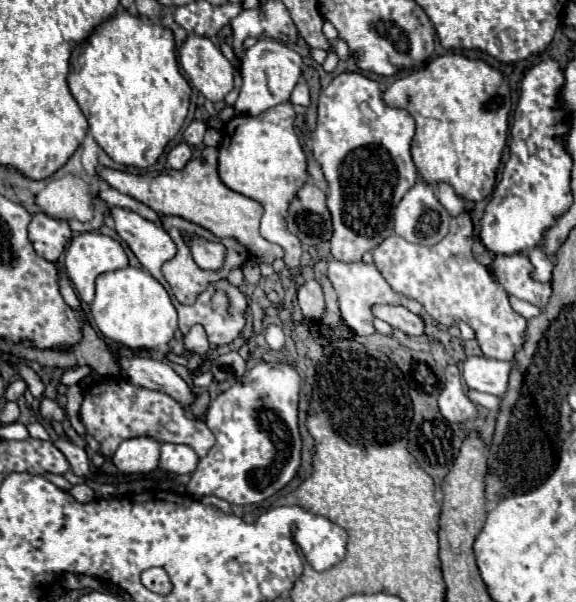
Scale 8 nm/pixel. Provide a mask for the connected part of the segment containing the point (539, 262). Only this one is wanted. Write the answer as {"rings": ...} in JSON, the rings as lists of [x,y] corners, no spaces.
{"rings":[[[528,248],[528,250],[522,252],[522,254],[524,254],[524,256],[528,254],[528,260],[530,260],[530,264],[532,264],[532,278],[534,278],[534,280],[548,282],[548,280],[552,278],[552,262],[554,262],[554,258],[548,258],[542,248],[536,248],[536,250]]]}

